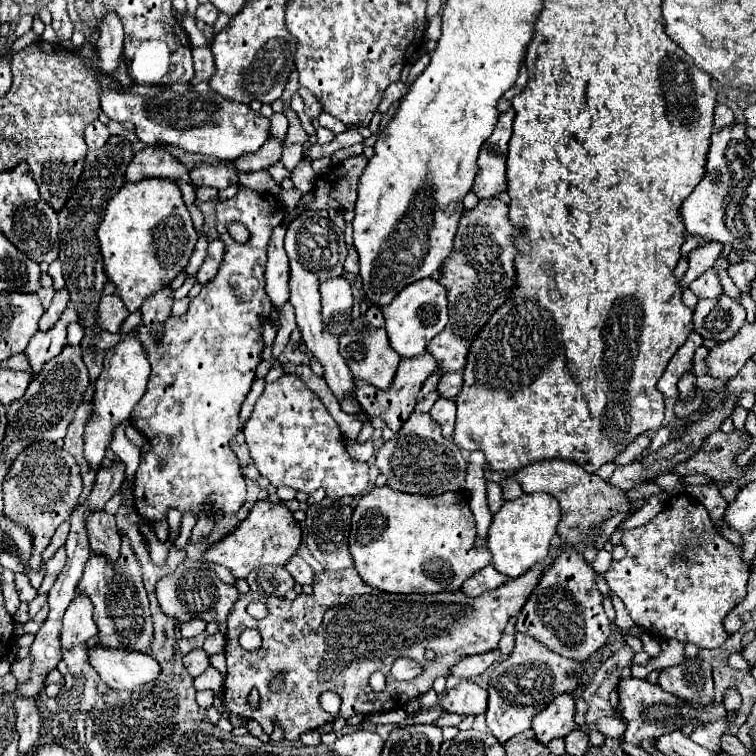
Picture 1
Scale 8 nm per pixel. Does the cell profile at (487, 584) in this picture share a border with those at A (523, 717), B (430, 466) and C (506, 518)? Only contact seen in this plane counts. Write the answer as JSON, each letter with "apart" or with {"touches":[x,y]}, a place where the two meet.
{"A":"apart","B":"apart","C":{"touches":[499,571]}}

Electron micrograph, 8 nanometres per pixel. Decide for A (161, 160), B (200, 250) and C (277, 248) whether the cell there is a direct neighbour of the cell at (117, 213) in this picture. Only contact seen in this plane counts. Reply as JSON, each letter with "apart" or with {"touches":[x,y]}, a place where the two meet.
{"A":{"touches":[150,177]},"B":{"touches":[192,252]},"C":"apart"}

